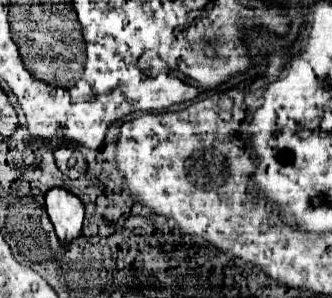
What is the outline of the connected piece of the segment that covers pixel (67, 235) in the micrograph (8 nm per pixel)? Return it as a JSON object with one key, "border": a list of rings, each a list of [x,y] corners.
{"border":[[[52,187],[46,193],[46,211],[62,241],[74,241],[82,231],[84,203],[64,187]]]}

